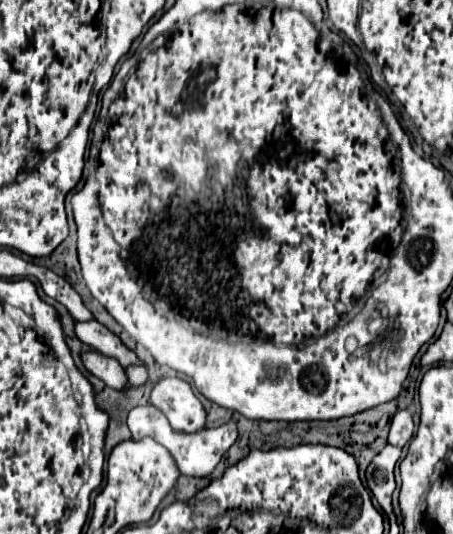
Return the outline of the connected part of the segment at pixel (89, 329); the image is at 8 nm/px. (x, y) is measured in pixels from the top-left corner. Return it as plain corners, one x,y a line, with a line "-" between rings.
75,320
73,322
73,328
75,328
75,336
83,344
95,348
97,352
101,352
105,356
117,358
123,368
127,364
141,364
141,360
137,358
137,354
131,352
129,348
125,348
121,344
121,340
113,332
109,332
103,324
99,324
95,320
87,320
87,322
77,322

